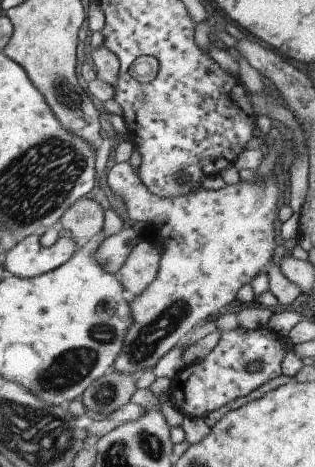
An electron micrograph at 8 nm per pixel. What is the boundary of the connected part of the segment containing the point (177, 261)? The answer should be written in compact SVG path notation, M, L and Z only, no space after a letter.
M128 162L111 167L107 184L126 205L129 218L157 231L164 246L154 279L128 302L132 325L112 363L114 373L138 376L185 339L198 321L207 320L234 301L238 289L251 283L270 263L274 255L272 225L281 205L281 188L271 174L266 181L254 177L254 183L225 184L212 191L200 186L188 195L156 197L146 191Z

